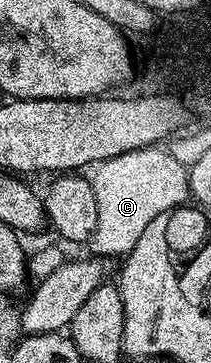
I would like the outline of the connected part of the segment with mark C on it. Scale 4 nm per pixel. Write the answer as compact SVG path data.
M150 148L148 150L136 150L115 156L111 160L100 163L92 171L91 181L95 188L95 208L98 219L95 220L95 232L89 237L87 243L88 253L98 259L117 258L130 254L139 244L139 236L147 229L147 224L155 220L155 216L165 214L169 210L176 210L178 206L184 206L190 201L189 170L169 155L168 149Z

